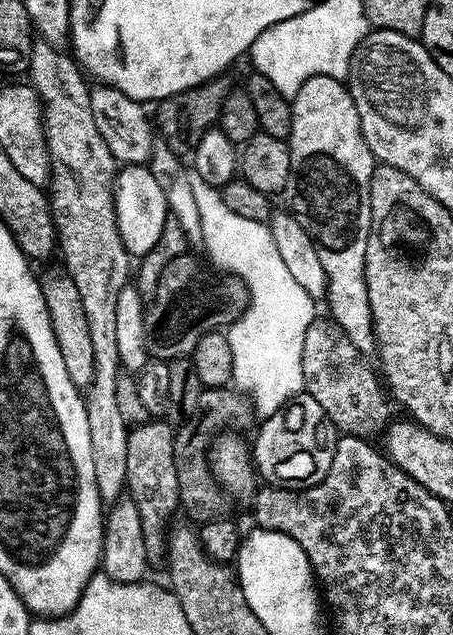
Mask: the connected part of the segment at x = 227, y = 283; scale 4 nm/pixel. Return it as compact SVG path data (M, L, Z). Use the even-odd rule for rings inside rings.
M183 253L163 268L155 296L146 305L145 346L154 359L190 357L202 336L232 326L249 307L249 290L243 280L224 272L212 278L191 254Z

